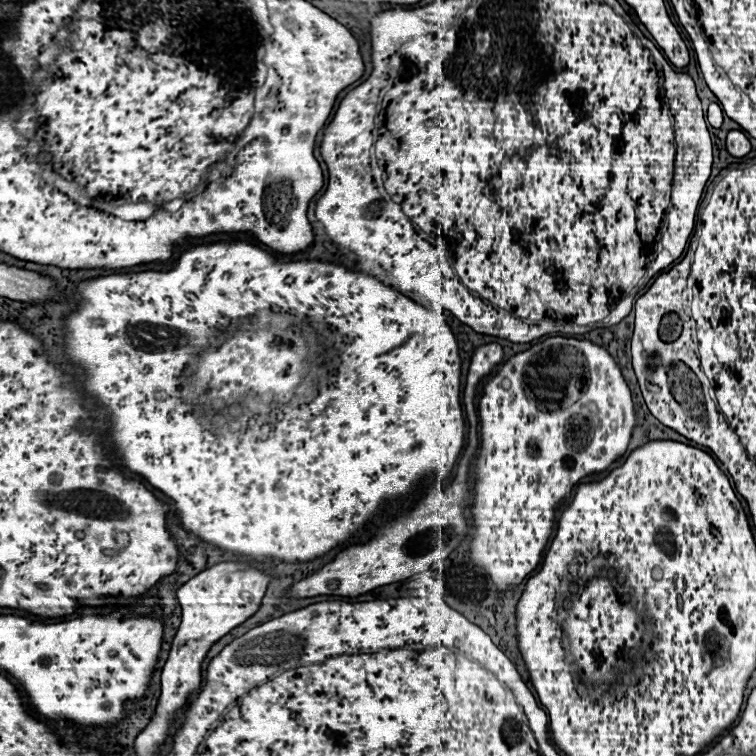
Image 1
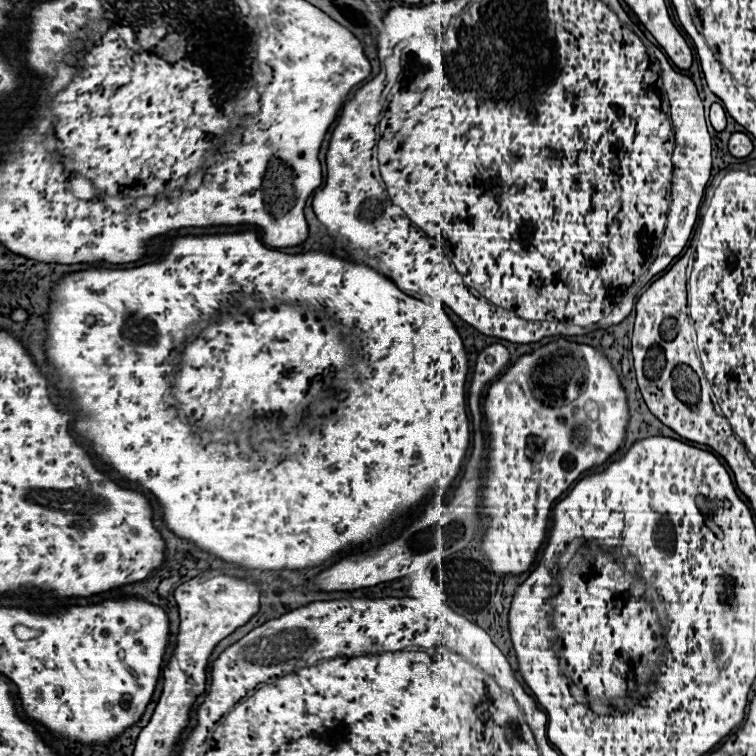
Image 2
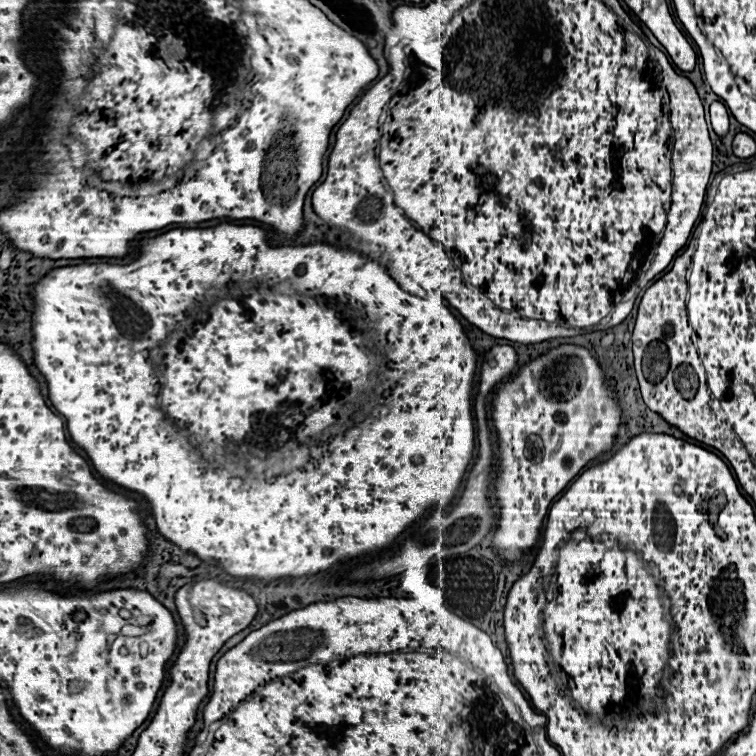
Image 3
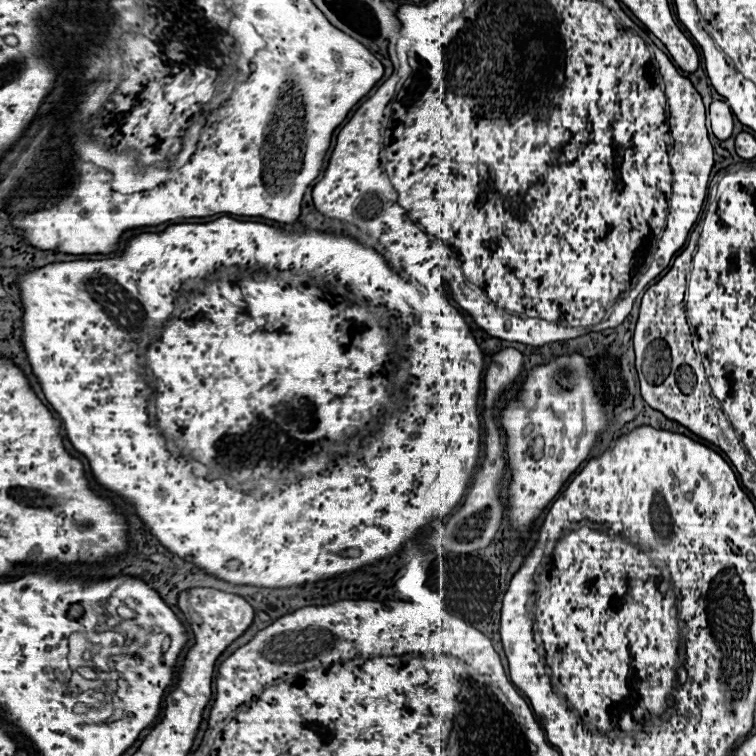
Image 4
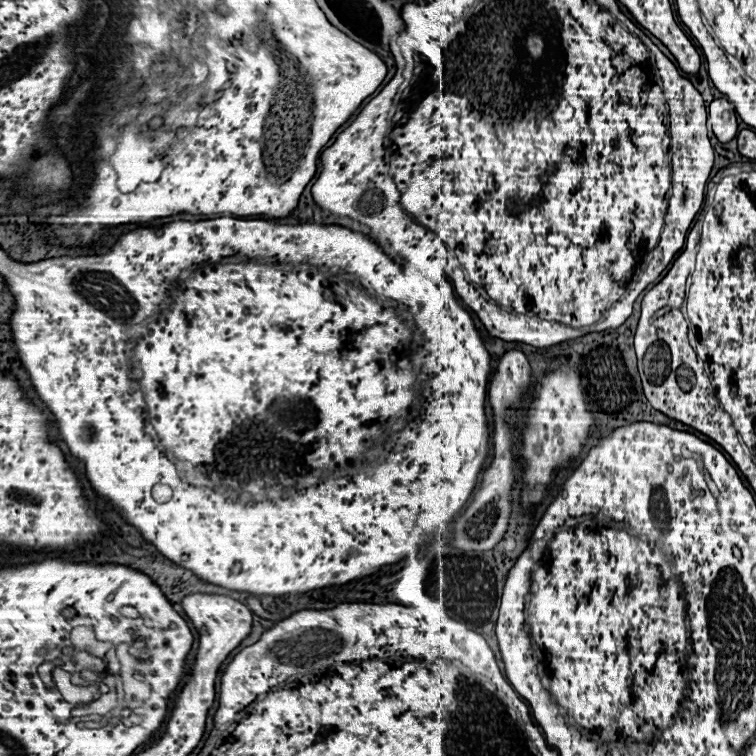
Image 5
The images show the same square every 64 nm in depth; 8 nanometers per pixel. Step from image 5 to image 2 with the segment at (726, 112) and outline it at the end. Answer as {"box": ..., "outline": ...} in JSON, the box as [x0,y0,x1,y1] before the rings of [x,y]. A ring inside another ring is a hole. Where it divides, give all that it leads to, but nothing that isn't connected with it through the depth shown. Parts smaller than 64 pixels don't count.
{"box":[710,104,726,132],"outline":[[[712,104],[712,108],[710,108],[710,122],[712,122],[716,132],[722,132],[726,128],[726,112],[724,112],[724,108],[720,104]]]}

